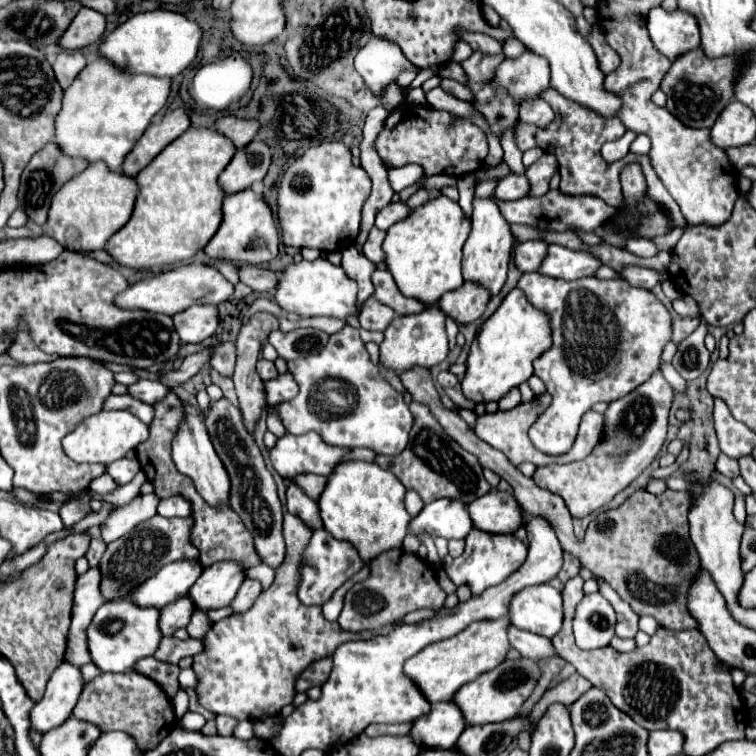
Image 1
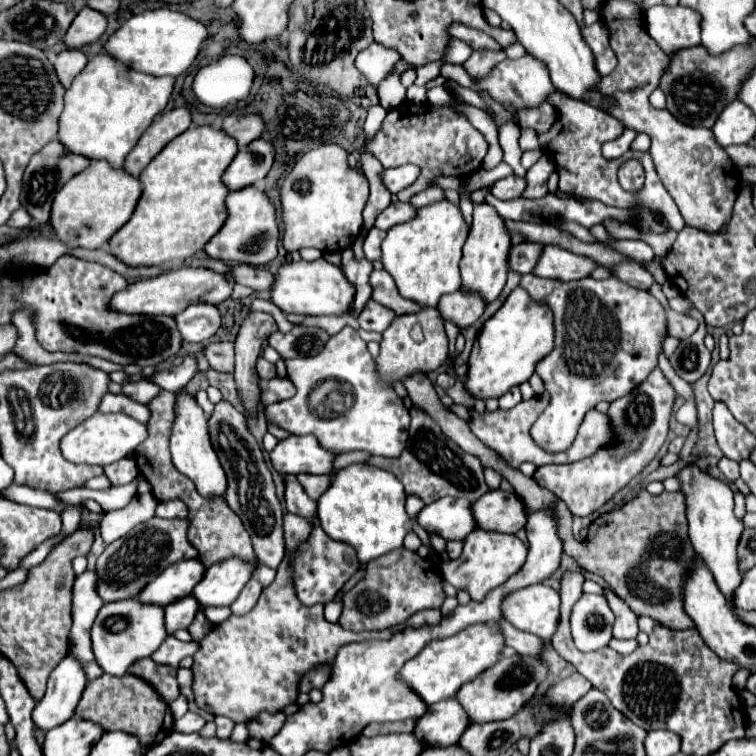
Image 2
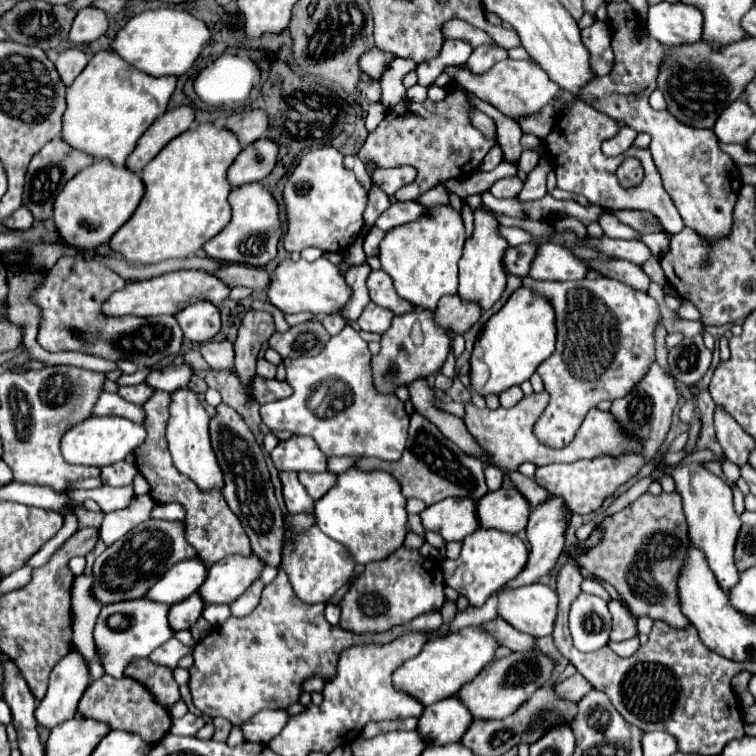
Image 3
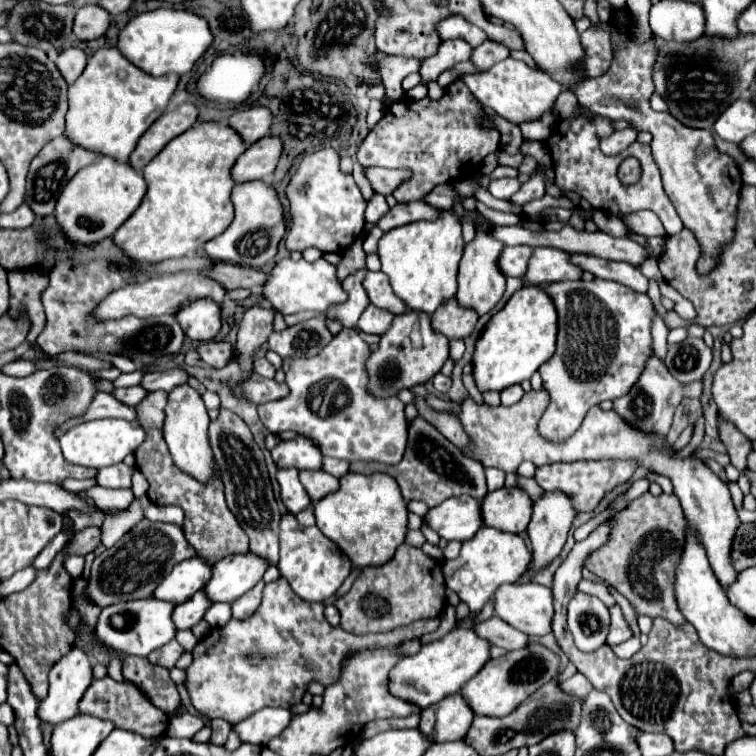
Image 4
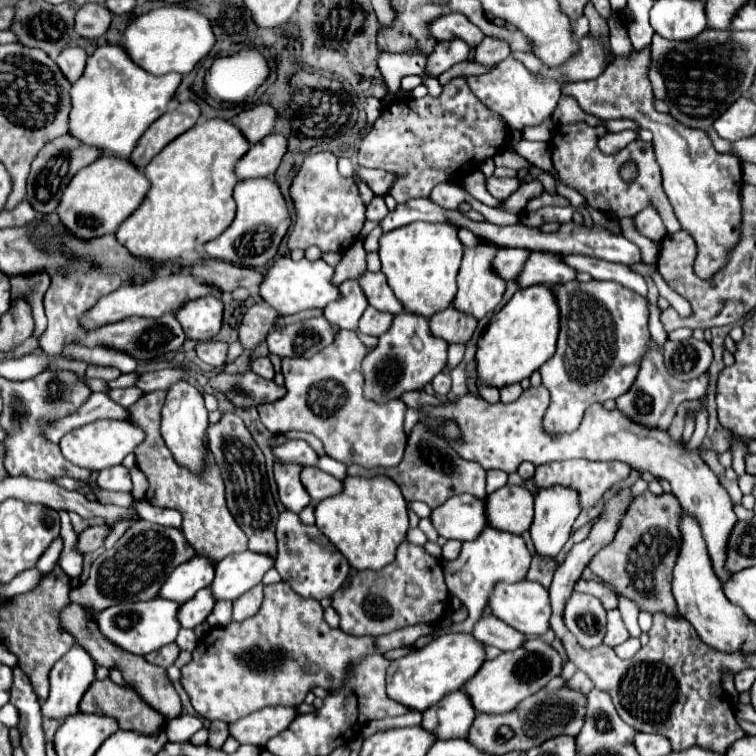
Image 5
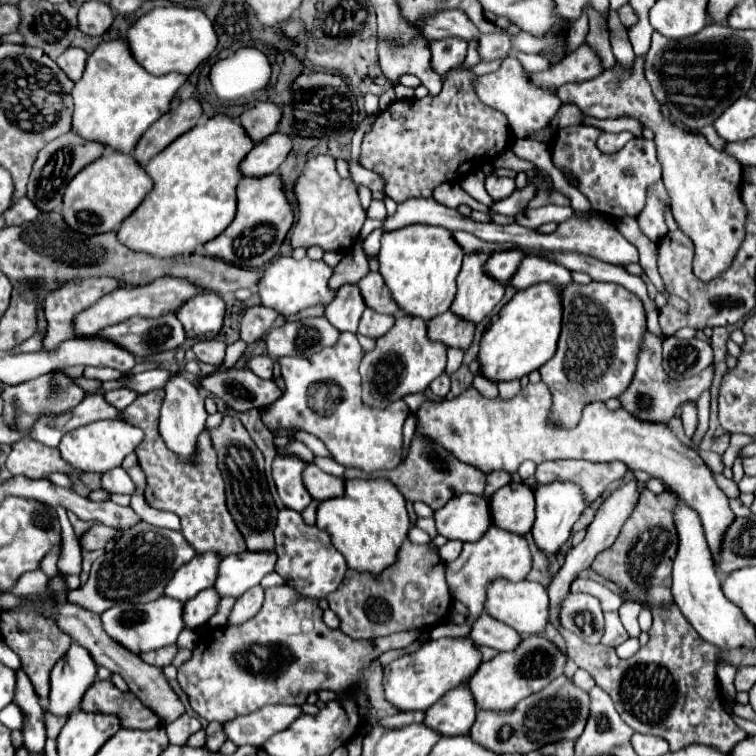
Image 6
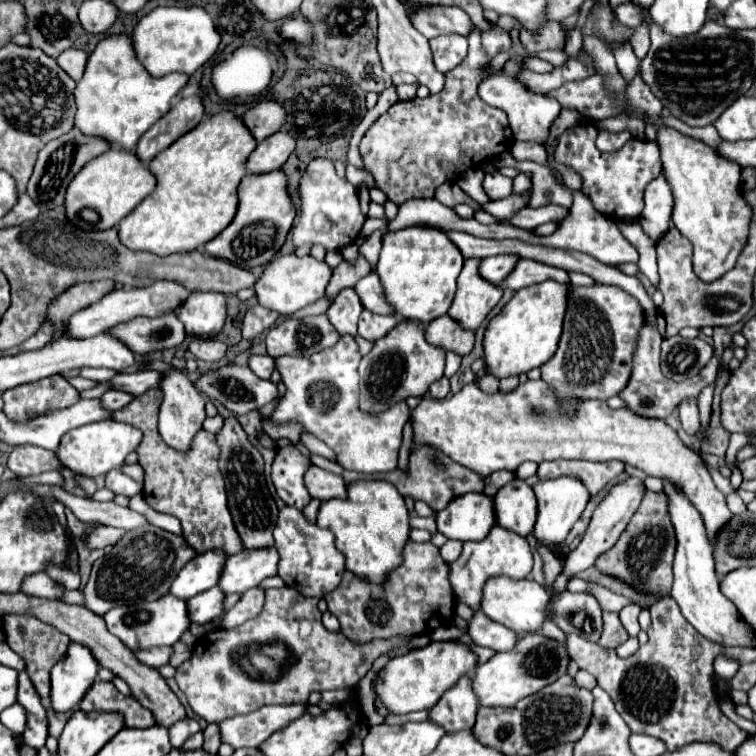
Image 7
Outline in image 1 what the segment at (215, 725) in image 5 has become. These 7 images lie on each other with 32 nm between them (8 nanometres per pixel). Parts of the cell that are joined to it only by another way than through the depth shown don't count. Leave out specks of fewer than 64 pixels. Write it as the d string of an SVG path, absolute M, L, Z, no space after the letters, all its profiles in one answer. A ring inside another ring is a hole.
M216 716L216 724L218 724L220 736L230 736L234 732L234 728L238 726L238 720L232 716Z

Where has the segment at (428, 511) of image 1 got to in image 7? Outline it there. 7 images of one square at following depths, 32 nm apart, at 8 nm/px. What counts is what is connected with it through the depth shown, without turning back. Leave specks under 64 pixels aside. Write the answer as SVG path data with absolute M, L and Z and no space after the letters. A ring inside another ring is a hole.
M464 494L454 498L444 510L436 512L436 524L438 524L438 532L442 532L446 538L452 540L482 540L490 528L496 524L496 518L492 516L492 498L484 496L484 494Z

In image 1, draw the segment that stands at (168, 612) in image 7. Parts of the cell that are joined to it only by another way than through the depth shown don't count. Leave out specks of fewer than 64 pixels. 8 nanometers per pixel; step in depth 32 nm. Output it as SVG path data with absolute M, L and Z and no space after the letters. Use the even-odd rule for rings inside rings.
M124 600L106 602L98 608L96 616L92 618L88 630L88 650L92 656L92 662L102 672L124 672L130 670L140 658L152 656L158 648L158 642L162 640L158 630L158 610L156 608L136 608L134 604L128 604Z

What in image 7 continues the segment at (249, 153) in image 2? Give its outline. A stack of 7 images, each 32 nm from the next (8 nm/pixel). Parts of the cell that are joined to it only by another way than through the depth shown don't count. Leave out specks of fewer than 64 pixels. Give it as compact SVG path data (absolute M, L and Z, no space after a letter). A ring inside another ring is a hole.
M276 132L266 140L258 142L254 152L248 156L246 172L248 174L268 174L278 170L288 156L292 154L296 142L288 132Z

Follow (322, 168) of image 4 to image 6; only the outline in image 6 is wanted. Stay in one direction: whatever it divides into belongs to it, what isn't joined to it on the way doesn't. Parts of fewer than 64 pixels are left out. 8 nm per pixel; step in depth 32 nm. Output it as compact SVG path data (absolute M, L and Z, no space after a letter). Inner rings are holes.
M318 154L308 158L302 174L294 184L294 196L298 200L298 224L294 224L290 232L292 248L320 246L324 252L346 252L358 240L366 212L360 204L356 184L350 178L340 178L336 172L334 156Z

